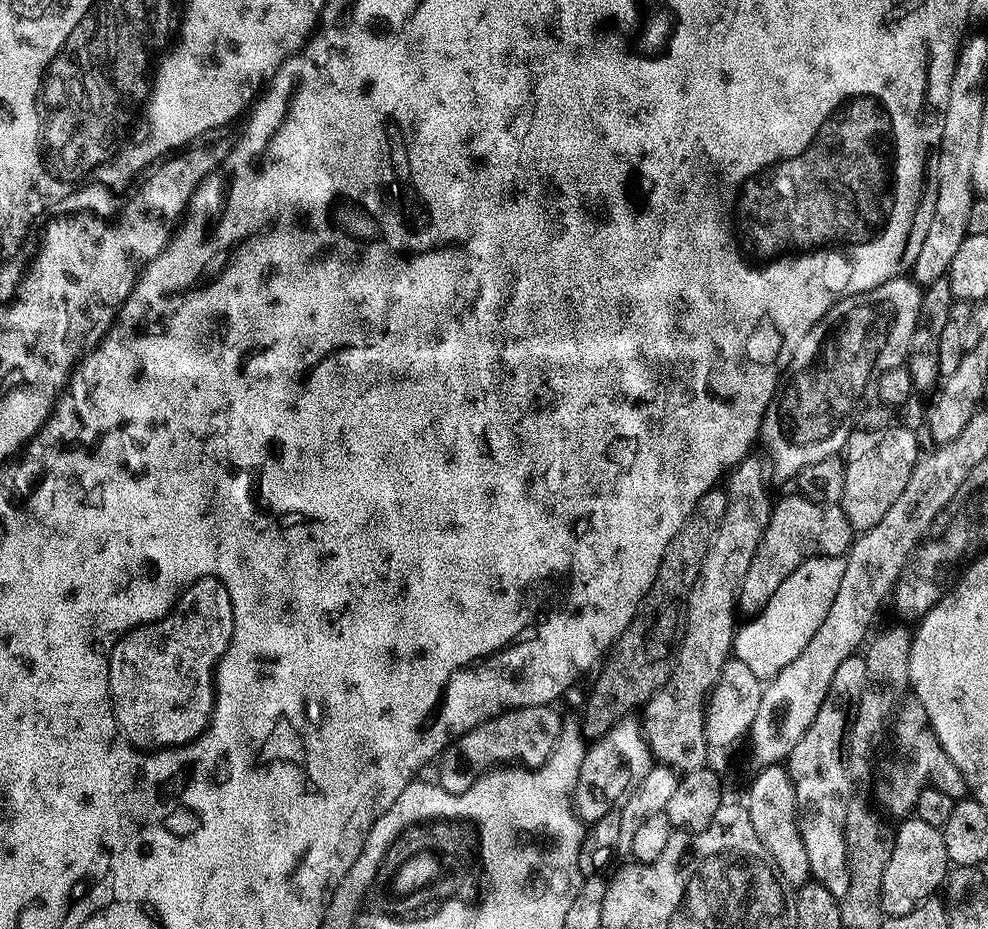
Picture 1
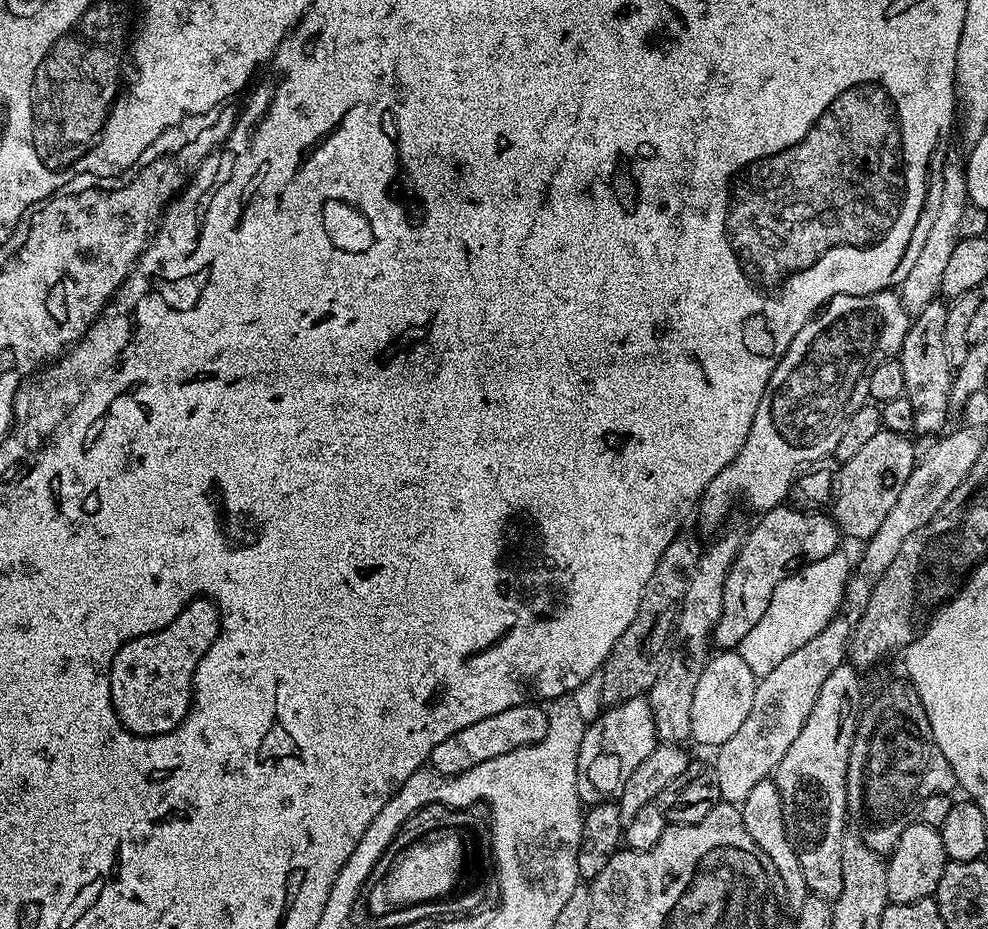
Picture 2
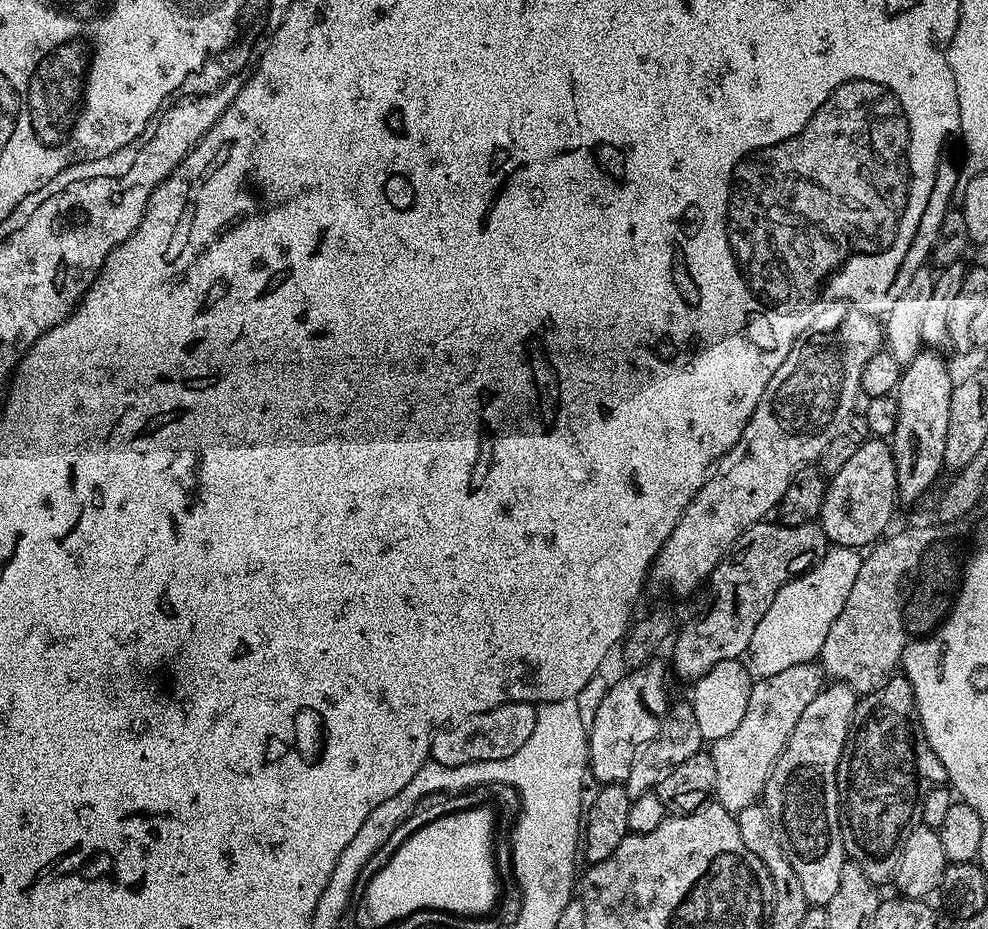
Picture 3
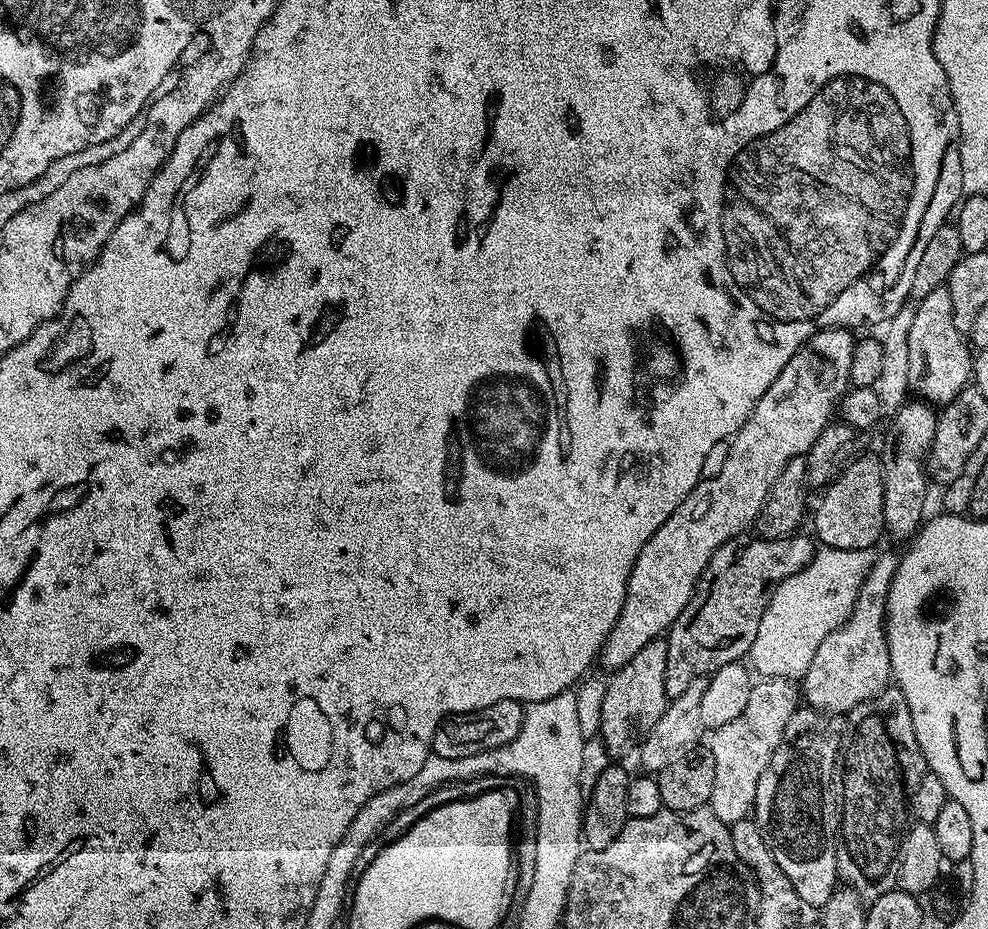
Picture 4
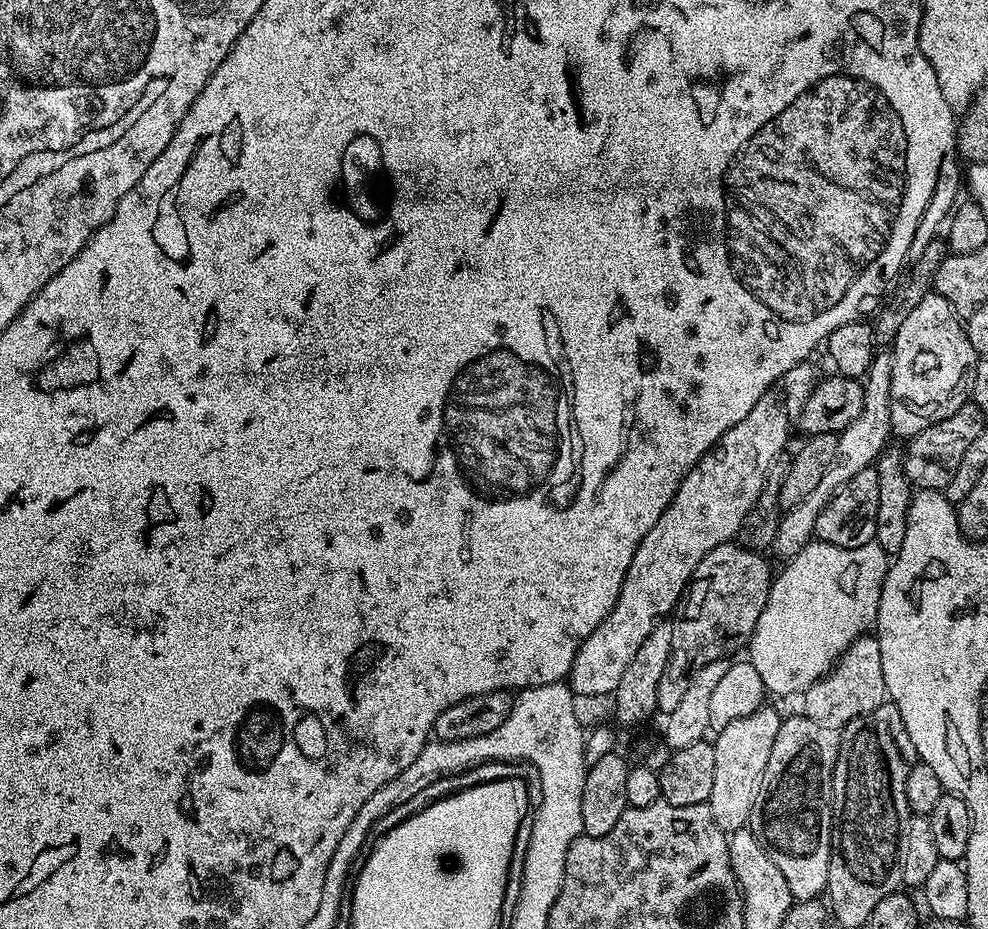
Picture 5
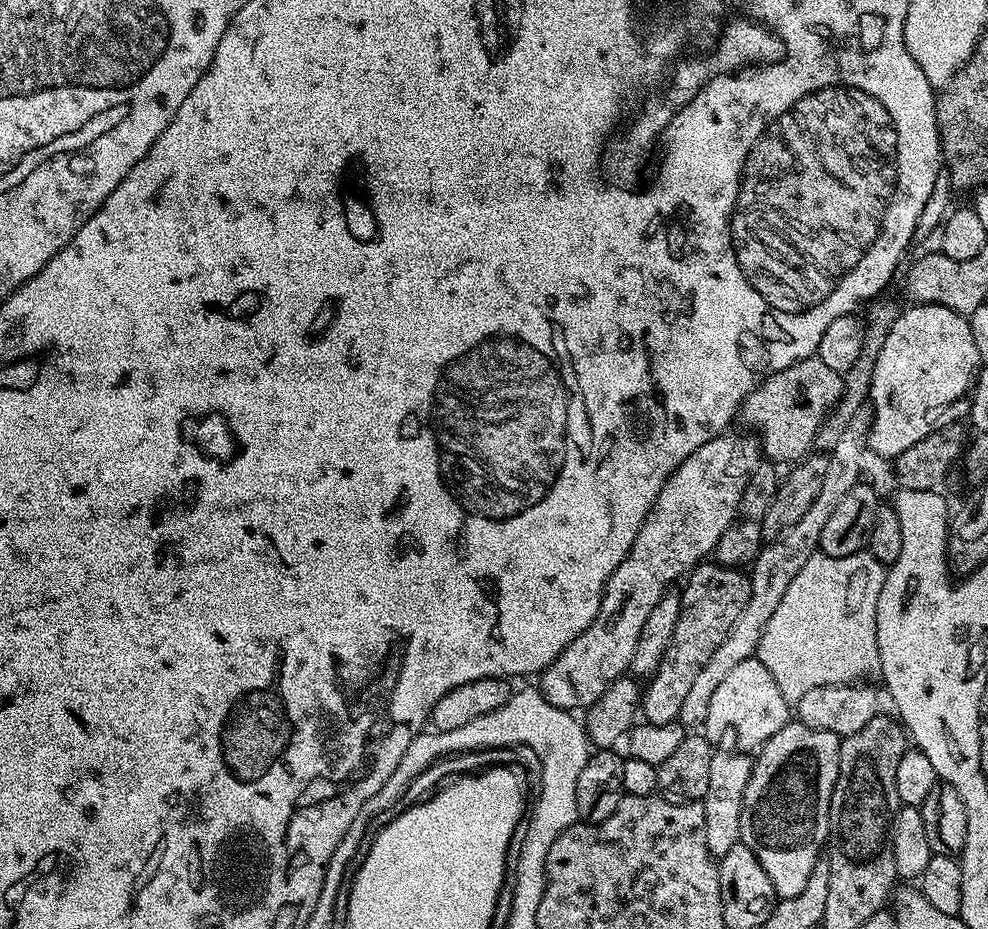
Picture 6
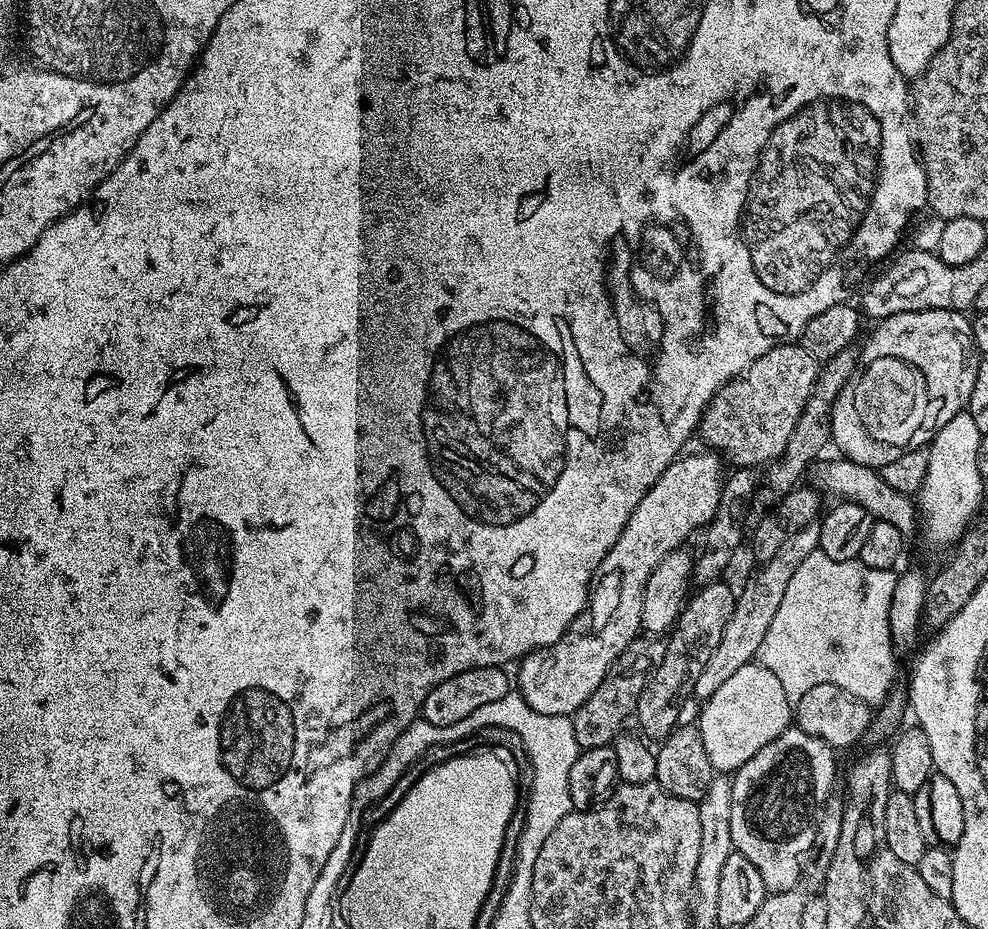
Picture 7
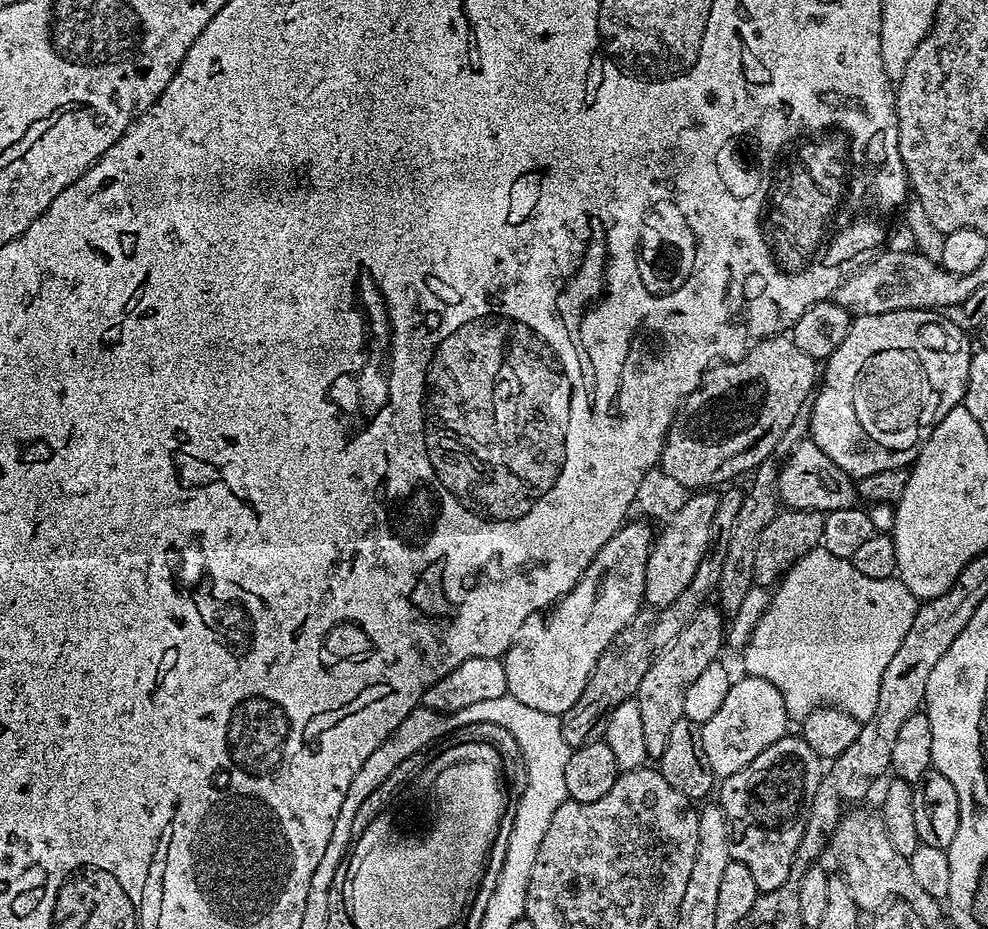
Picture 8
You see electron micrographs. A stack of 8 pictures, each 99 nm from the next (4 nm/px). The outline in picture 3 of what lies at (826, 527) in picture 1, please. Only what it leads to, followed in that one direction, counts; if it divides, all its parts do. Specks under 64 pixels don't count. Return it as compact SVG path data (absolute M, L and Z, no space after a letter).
M761 522L750 526L747 530L739 536L734 542L732 549L726 553L726 555L720 559L718 566L712 572L711 576L706 581L706 589L708 588L708 605L685 626L684 629L677 631L674 636L676 645L672 648L672 664L670 660L670 668L677 672L682 679L688 680L687 682L695 682L700 679L701 676L705 676L711 668L718 666L718 662L726 662L727 660L738 660L741 659L747 653L748 647L750 646L750 638L754 638L754 630L758 627L758 622L762 622L762 614L766 614L766 610L770 610L770 602L774 602L774 594L778 594L778 590L781 586L787 582L787 580L793 580L794 577L800 576L803 572L808 571L813 564L817 564L824 555L827 554L830 547L826 534L820 528L819 523L813 522L811 524L799 524L798 526L790 526L789 524L782 524L779 522Z

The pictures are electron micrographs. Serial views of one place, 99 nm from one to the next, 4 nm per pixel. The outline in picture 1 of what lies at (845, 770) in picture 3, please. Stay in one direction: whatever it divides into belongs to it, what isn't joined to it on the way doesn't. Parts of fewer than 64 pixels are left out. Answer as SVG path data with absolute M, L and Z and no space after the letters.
M914 698L905 699L896 709L890 724L890 740L892 736L892 753L884 764L884 777L880 780L880 788L884 793L880 796L879 807L885 813L904 818L915 809L918 794L927 788L942 790L942 794L950 794L955 801L965 799L969 795L966 778L950 762L950 754L942 750L934 730L930 726L930 718L926 718L926 710Z

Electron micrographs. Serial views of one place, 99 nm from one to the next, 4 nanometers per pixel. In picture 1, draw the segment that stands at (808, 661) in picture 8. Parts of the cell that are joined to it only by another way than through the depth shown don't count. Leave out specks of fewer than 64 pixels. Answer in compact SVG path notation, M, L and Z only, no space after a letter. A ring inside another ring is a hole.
M805 562L799 564L796 570L774 590L774 594L766 606L761 608L751 618L735 629L732 637L732 652L735 659L741 660L748 669L767 682L777 676L802 650L818 626L826 618L834 597L838 594L838 586L842 582L842 573L846 571L843 562ZM744 624L744 625L743 625Z

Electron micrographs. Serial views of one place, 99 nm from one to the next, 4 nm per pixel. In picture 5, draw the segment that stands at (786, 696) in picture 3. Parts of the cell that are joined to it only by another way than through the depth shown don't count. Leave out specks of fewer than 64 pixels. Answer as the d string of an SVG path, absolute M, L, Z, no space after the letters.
M762 706L754 714L746 714L746 718L738 718L715 733L714 787L710 789L708 805L714 822L725 834L745 827L754 810L754 798L758 798L758 786L762 786L762 774L766 762L770 762L770 750L774 750L774 738L778 738L782 723L782 716L768 707Z

